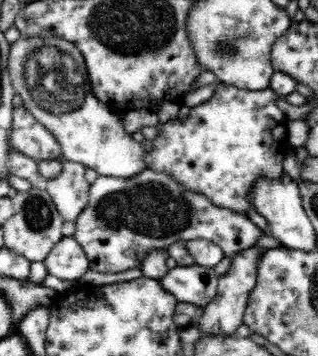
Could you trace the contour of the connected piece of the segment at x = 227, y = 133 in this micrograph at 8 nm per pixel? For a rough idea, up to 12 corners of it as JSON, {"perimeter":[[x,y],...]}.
{"perimeter":[[221,83],[145,164],[245,215],[284,170],[272,88]]}

